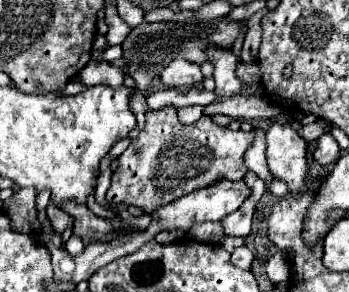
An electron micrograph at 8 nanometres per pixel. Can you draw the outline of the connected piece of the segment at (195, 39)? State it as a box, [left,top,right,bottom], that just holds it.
[122,16,240,88]

